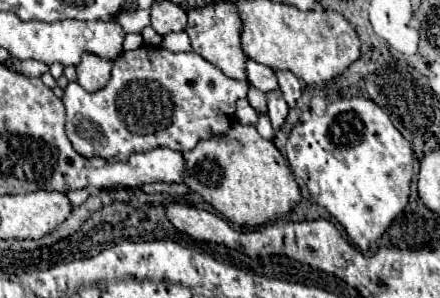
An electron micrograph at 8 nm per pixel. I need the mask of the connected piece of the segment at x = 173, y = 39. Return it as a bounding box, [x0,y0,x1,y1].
[161,32,191,52]

